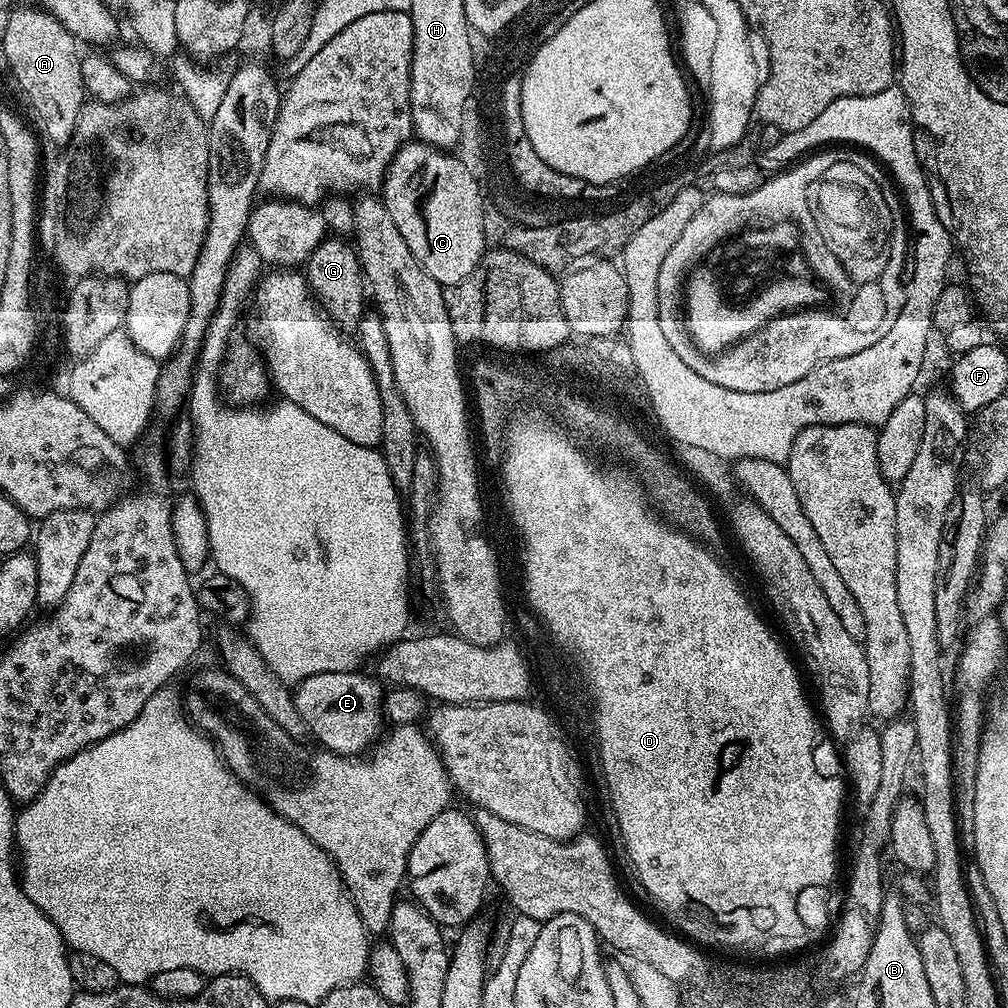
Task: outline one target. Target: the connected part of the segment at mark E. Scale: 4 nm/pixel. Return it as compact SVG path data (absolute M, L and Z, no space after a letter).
M363 671L351 672L315 672L295 685L294 697L298 714L302 716L308 728L311 739L316 739L321 749L335 754L335 756L359 757L367 753L381 739L380 727L385 727L384 693L381 681L373 675L363 676Z

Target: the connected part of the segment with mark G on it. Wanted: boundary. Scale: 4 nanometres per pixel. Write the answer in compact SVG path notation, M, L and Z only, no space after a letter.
M326 238L310 254L302 275L324 315L341 330L355 330L366 311L366 281L357 249L347 239Z

